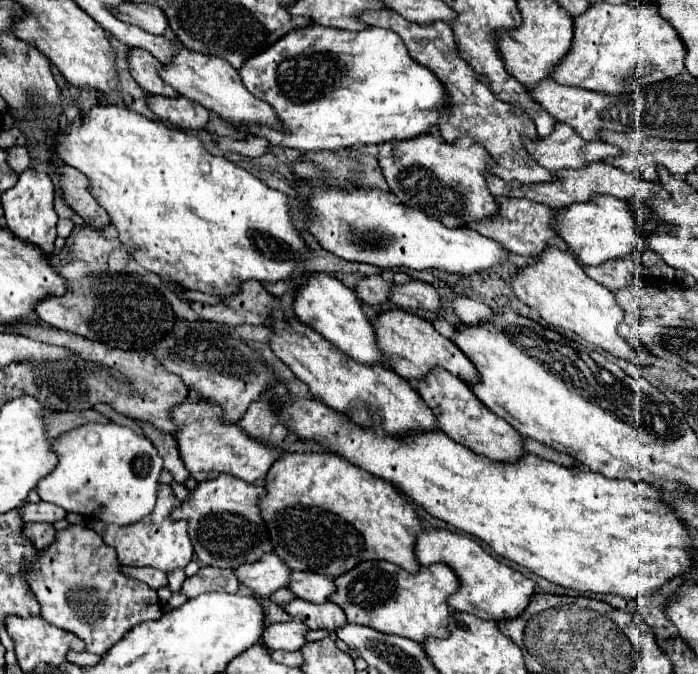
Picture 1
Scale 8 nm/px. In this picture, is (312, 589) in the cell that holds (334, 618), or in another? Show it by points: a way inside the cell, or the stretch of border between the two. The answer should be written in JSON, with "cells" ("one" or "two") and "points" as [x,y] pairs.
{"cells":"two","points":[[296,598],[299,598],[300,600],[309,601],[309,603],[316,604],[323,604],[325,603],[325,601],[330,600]]}

